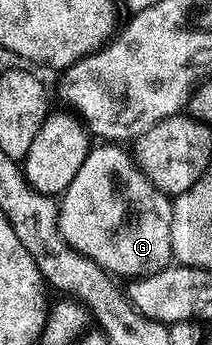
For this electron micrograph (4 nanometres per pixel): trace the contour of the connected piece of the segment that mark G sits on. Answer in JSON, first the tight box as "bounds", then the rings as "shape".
{"bounds":[58,142,174,278],"shape":[[[102,142],[91,147],[84,166],[66,187],[58,205],[58,229],[72,251],[91,260],[115,278],[151,276],[172,260],[174,205],[138,168],[125,147]]]}

